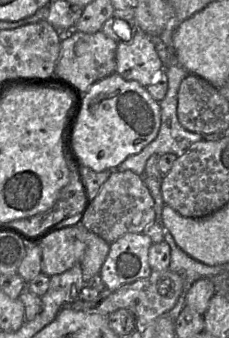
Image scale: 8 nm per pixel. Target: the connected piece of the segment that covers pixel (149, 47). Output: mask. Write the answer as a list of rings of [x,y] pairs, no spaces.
[[[137,30],[130,41],[118,43],[115,72],[125,80],[137,81],[146,88],[163,71],[150,35]]]

